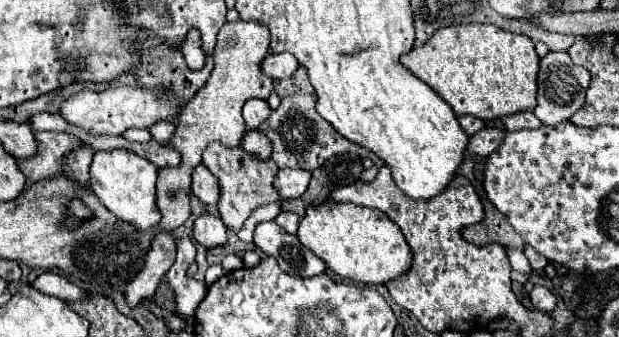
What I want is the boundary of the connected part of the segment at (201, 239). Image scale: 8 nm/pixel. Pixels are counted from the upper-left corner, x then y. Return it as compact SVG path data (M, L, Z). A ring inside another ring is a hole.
M204 212L202 216L198 216L194 220L192 234L194 234L196 242L202 244L204 248L214 248L214 246L226 244L226 226L218 216L214 216L210 212Z

